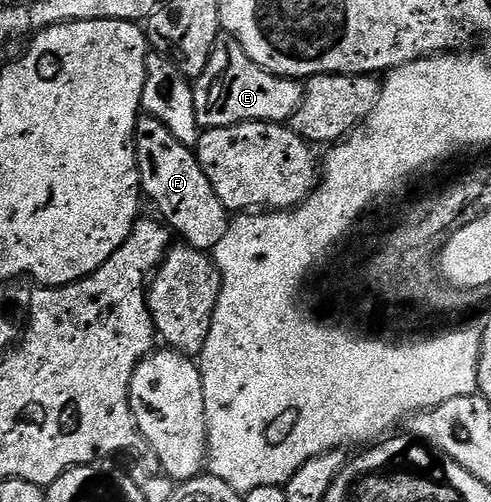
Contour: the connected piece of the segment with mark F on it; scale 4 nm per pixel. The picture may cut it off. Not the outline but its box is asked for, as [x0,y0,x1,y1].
[136,114,230,253]

